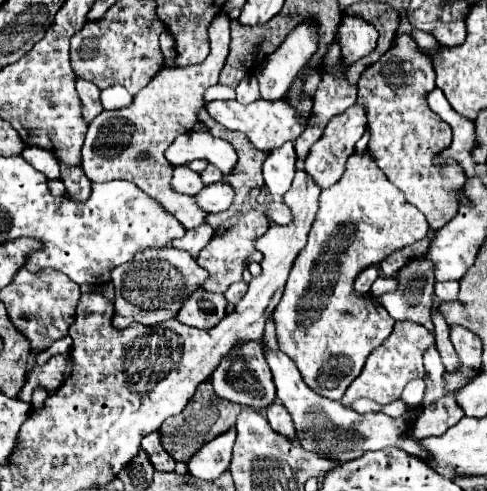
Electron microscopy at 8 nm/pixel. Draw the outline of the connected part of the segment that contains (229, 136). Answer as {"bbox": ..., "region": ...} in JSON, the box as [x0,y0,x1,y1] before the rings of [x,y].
{"bbox":[200,110,268,202],"region":[[[202,110],[200,112],[200,122],[204,122],[212,136],[224,138],[228,142],[232,142],[232,146],[238,152],[238,164],[236,164],[236,174],[232,174],[232,178],[224,176],[224,182],[232,184],[236,190],[236,202],[244,202],[250,196],[252,188],[262,188],[264,186],[264,178],[262,178],[262,164],[268,158],[268,152],[258,150],[256,146],[252,146],[252,142],[248,142],[248,138],[240,132],[230,132],[224,130],[224,126],[220,126],[218,122],[212,122],[212,118],[208,118],[208,112]]]}

